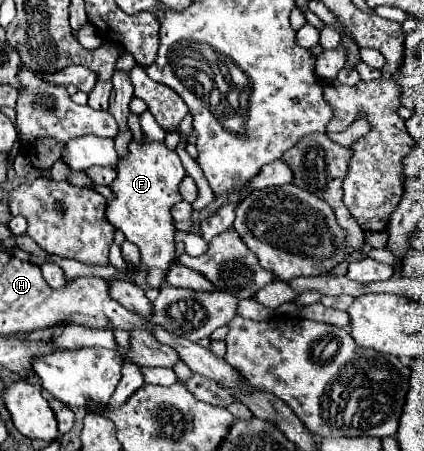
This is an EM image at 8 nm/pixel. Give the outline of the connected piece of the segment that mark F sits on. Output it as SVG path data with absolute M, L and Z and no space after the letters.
M133 139L127 147L127 155L121 155L115 171L117 177L109 185L113 199L107 203L105 215L115 229L119 229L127 241L141 249L141 263L149 269L147 281L151 287L161 287L165 283L165 271L175 261L175 229L173 217L169 215L173 203L181 201L179 183L187 175L179 155L157 141L137 141Z

